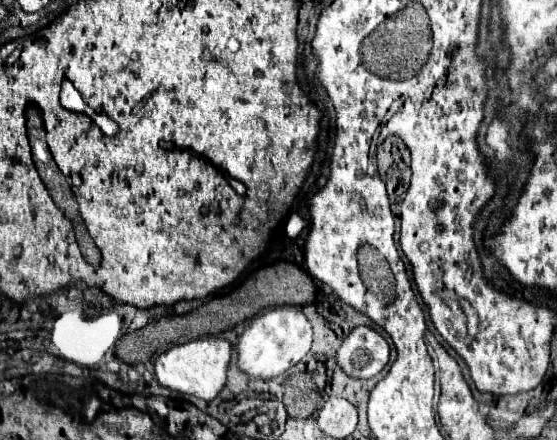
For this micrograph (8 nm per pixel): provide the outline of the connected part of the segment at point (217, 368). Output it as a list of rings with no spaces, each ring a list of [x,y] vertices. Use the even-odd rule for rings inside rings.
[[[197,338],[169,348],[155,360],[155,380],[163,388],[191,394],[201,400],[213,400],[227,380],[227,366],[231,360],[231,344],[223,338]]]

